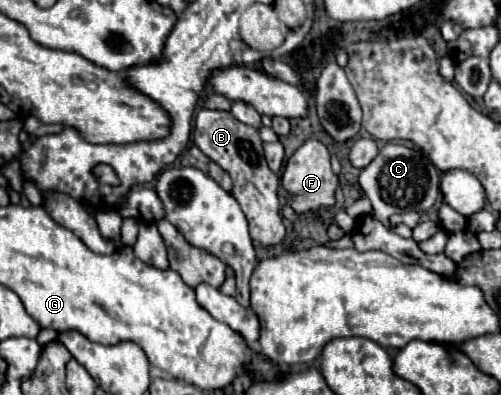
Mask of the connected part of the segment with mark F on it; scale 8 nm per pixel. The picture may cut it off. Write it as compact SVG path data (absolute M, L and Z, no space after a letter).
M308 139L306 143L302 143L288 159L282 177L284 177L284 183L282 183L284 189L294 199L292 209L296 213L318 211L320 207L334 205L334 191L338 189L338 175L330 167L330 153L328 153L324 143L320 143L316 139Z

